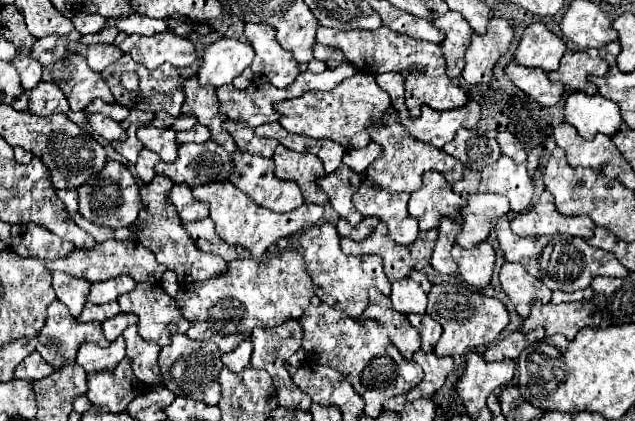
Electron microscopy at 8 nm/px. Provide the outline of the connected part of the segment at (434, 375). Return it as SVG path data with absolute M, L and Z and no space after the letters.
M416 351L412 359L424 369L424 379L406 395L408 401L416 401L420 397L432 397L444 385L446 375L454 369L452 357L438 357L436 353Z

